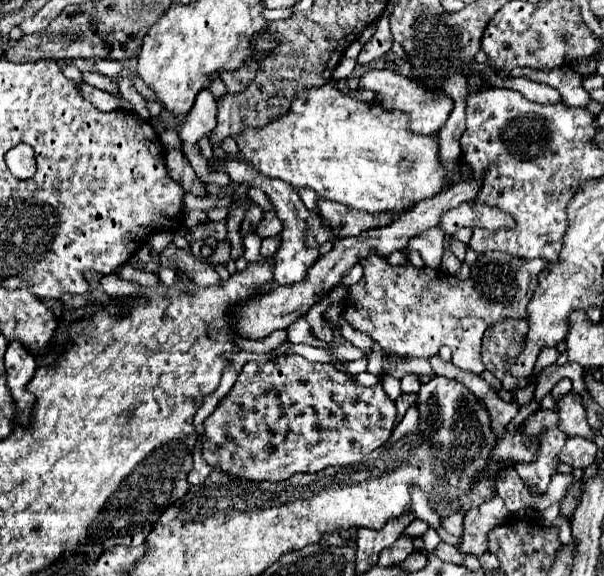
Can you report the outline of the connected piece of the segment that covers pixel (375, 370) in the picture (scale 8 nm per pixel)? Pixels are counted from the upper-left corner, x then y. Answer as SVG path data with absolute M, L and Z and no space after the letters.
M373 341L373 353L372 355L368 358L368 365L367 365L367 371L378 376L380 372L383 372L383 367L381 365L381 359L383 356L381 347Z

